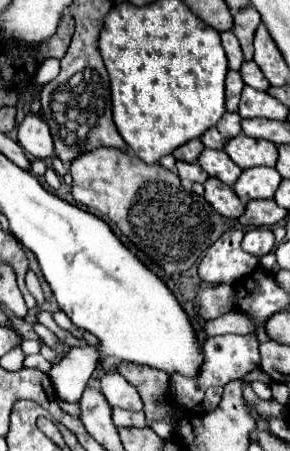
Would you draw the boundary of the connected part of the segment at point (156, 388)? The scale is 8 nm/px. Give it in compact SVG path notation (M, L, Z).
M121 364L119 372L139 390L145 402L147 426L151 426L153 420L161 420L167 414L167 408L159 408L157 402L161 402L163 396L169 394L167 390L169 376L161 370L149 366L137 366L137 364Z

